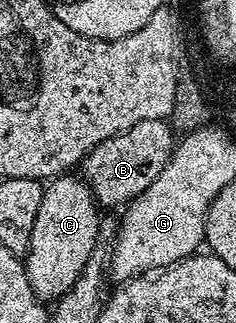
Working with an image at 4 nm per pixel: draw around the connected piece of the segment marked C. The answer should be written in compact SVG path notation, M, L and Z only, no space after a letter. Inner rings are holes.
M72 173L58 175L44 187L42 205L38 205L38 217L34 217L30 233L30 245L22 256L30 289L41 301L55 301L71 289L100 239L102 215L96 198L83 178L74 176Z

